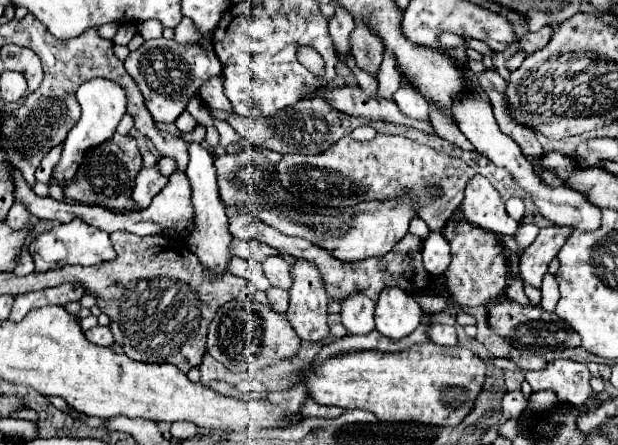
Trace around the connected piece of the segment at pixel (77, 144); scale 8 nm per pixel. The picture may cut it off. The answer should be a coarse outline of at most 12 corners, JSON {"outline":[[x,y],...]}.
{"outline":[[90,79],[76,97],[82,117],[52,169],[74,181],[86,151],[112,139],[126,113],[124,89]]}

